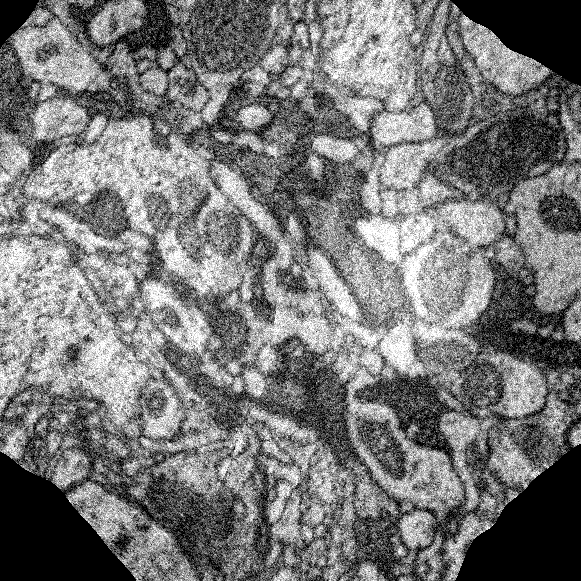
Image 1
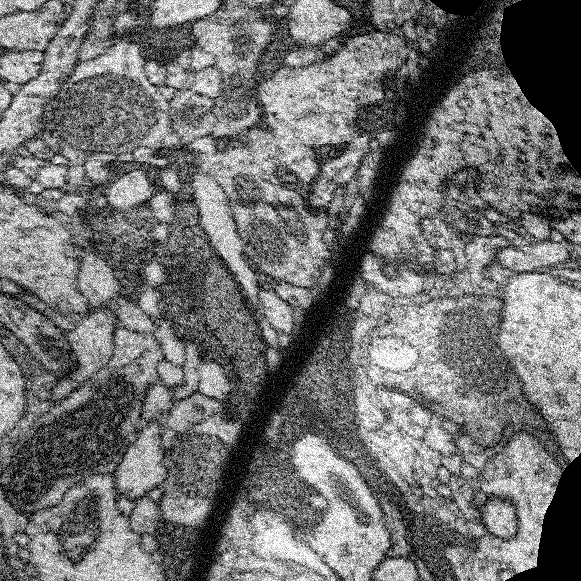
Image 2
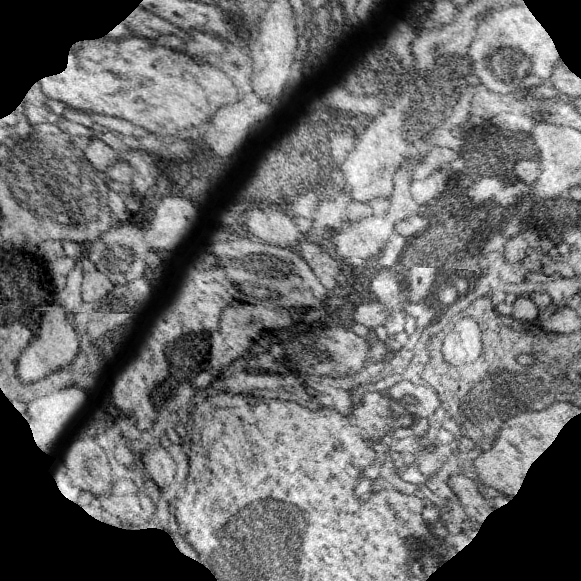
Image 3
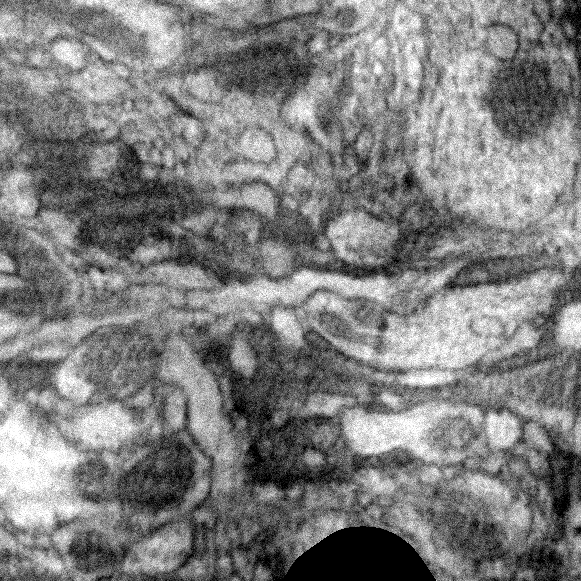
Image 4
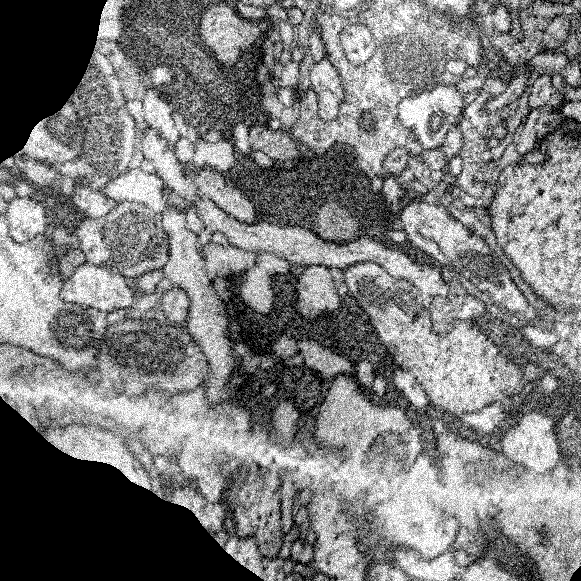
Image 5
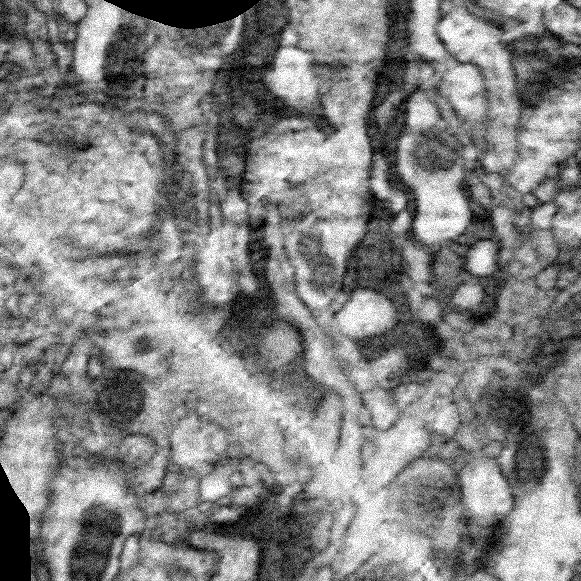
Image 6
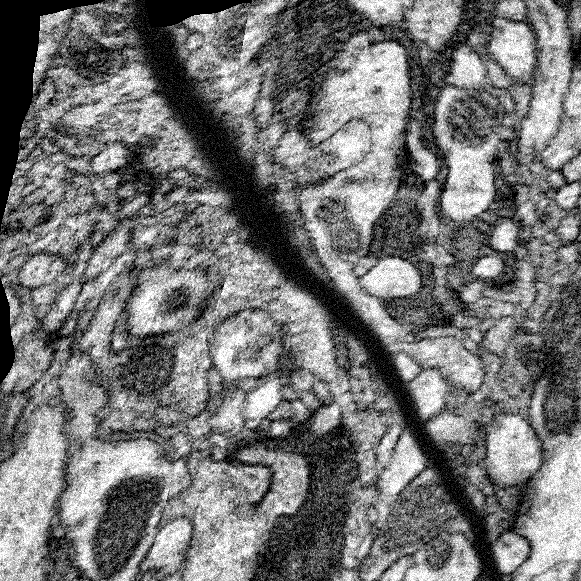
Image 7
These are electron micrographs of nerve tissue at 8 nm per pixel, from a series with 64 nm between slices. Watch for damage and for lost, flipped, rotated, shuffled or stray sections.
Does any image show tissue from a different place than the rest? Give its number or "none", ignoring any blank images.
none

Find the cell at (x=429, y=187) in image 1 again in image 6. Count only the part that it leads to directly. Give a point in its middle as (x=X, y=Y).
(x=444, y=418)

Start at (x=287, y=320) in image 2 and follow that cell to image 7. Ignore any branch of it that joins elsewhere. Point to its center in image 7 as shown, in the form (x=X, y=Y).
(x=393, y=279)

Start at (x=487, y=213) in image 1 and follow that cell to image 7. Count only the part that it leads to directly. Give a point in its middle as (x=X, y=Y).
(x=513, y=456)

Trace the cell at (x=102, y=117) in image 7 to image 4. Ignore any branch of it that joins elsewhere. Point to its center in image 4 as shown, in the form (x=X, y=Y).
(x=500, y=142)

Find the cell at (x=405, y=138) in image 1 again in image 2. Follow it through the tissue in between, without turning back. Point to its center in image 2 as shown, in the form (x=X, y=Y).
(x=91, y=343)

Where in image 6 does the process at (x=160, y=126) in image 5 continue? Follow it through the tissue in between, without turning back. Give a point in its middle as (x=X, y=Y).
(x=326, y=575)

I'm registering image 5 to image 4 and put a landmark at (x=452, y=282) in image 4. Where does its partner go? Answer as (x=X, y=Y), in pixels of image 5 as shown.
(x=475, y=319)

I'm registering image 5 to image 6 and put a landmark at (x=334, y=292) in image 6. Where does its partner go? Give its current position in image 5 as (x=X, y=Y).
(x=351, y=289)

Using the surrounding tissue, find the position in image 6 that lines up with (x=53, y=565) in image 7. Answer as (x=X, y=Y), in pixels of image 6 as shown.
(x=35, y=578)

